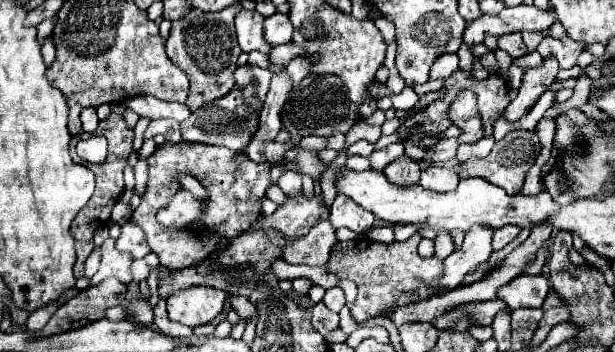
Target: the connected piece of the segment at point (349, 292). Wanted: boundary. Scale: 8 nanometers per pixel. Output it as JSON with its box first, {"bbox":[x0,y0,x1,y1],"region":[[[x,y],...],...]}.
{"bbox":[338,280,356,308],"region":[[[338,280],[338,286],[344,290],[344,294],[346,294],[346,306],[348,308],[352,308],[354,306],[354,302],[356,302],[356,284],[352,282],[352,280]]]}

